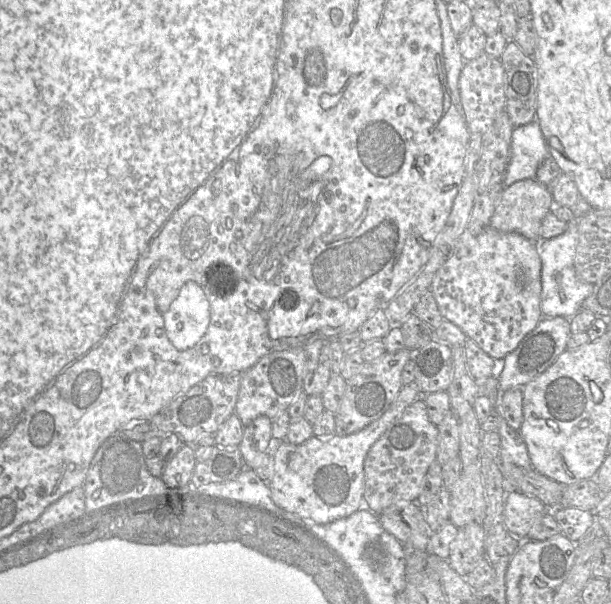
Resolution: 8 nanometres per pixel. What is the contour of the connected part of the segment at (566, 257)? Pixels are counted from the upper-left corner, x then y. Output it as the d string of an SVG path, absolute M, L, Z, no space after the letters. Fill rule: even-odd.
M582 197L573 206L574 217L568 221L568 228L555 238L539 241L539 254L542 263L541 270L541 311L543 317L552 318L561 316L571 319L579 310L583 301L593 292L594 284L581 281L577 278L574 268L576 247L578 244L578 219L593 208Z

